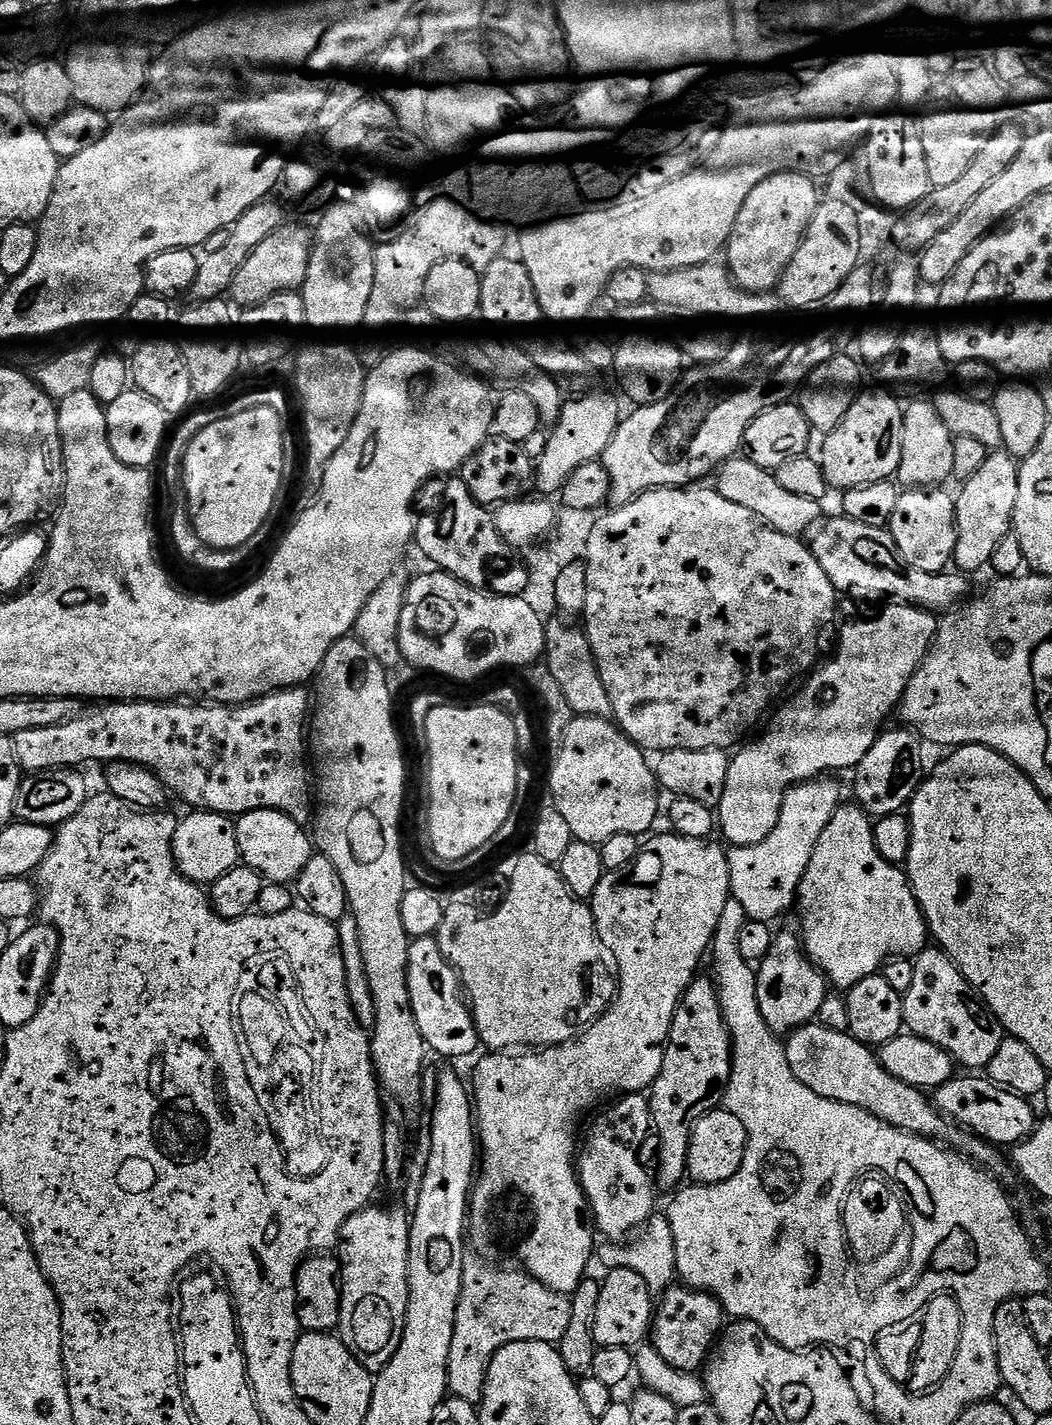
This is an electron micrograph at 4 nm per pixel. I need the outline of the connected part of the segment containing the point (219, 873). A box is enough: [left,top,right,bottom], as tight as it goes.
[172,810,241,886]

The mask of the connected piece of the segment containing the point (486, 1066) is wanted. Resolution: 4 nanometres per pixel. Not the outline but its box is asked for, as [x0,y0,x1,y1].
[467,832,732,1294]

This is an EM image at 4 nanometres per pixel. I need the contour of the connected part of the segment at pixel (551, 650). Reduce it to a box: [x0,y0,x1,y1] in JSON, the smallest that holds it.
[543,622,612,718]

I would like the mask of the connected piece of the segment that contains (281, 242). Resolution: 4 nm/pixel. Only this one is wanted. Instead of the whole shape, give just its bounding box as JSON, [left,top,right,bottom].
[231,222,314,306]

